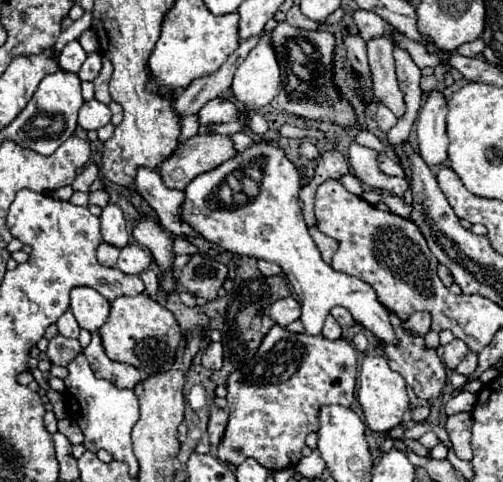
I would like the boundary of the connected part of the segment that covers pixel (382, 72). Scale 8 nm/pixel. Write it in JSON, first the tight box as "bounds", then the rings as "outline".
{"bounds":[367,38,405,118],"outline":[[[375,38],[367,44],[369,50],[369,66],[375,80],[377,100],[383,100],[385,106],[393,110],[397,118],[405,114],[405,100],[397,86],[395,76],[395,60],[393,60],[393,44],[389,38]]]}

